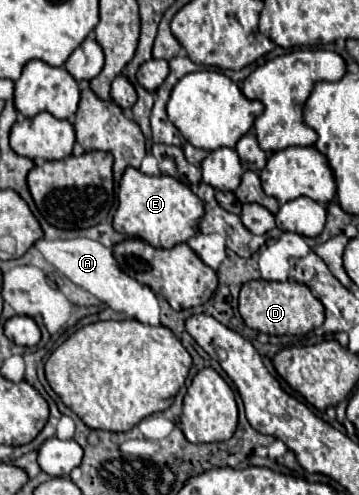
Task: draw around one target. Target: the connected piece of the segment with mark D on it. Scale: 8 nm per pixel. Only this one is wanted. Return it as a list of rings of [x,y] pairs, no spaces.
[[[250,280],[240,290],[240,314],[256,332],[264,334],[294,334],[302,336],[324,322],[324,306],[322,302],[306,288],[306,284],[298,284],[294,280],[286,282],[268,282],[268,280]]]

